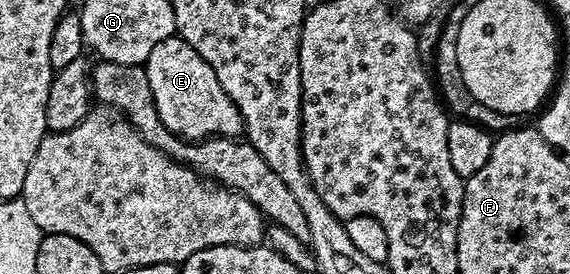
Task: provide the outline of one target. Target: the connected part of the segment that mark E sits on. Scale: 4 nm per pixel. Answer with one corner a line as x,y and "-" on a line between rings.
173,37
154,45
146,70
162,125
181,139
203,141
209,137
236,137
243,132
244,118
234,101
230,101
226,89
218,85
211,65
185,39

